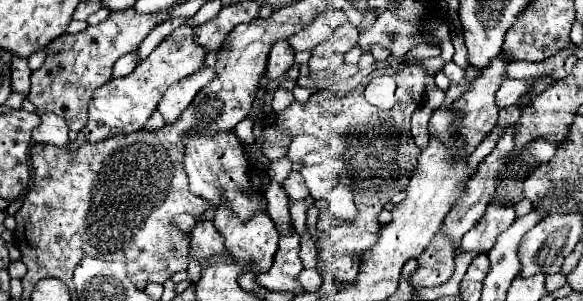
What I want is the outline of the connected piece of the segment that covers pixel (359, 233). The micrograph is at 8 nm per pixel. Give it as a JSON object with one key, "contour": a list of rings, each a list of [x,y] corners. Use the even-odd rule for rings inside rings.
{"contour":[[[406,59],[404,61],[404,69],[400,71],[400,73],[396,73],[394,75],[394,79],[396,79],[396,105],[390,109],[390,111],[382,111],[382,109],[378,109],[378,107],[374,107],[374,105],[370,105],[366,99],[364,99],[364,83],[360,85],[360,87],[356,87],[354,91],[350,91],[348,95],[344,95],[344,97],[334,97],[332,99],[332,93],[330,91],[318,91],[318,93],[314,93],[312,97],[310,97],[310,101],[308,103],[292,103],[288,109],[284,109],[284,111],[280,111],[278,115],[276,115],[276,123],[272,123],[272,125],[268,125],[266,129],[264,129],[264,143],[262,143],[262,153],[270,159],[270,161],[278,161],[278,159],[282,159],[282,157],[286,157],[286,151],[288,151],[288,147],[290,147],[290,143],[292,143],[292,139],[294,137],[298,137],[298,135],[314,135],[314,137],[318,137],[320,141],[324,141],[326,145],[330,145],[330,151],[332,153],[336,153],[338,155],[338,159],[340,159],[340,183],[338,185],[346,185],[350,191],[352,191],[352,195],[354,195],[354,201],[356,201],[356,207],[358,207],[358,219],[356,221],[345,221],[345,223],[350,225],[340,225],[340,217],[336,217],[330,209],[328,209],[329,213],[331,213],[331,217],[328,214],[323,214],[325,216],[321,217],[321,221],[317,222],[317,231],[318,235],[318,246],[320,248],[320,259],[325,264],[326,269],[328,271],[332,271],[332,275],[334,275],[334,279],[336,279],[336,283],[338,285],[346,285],[346,283],[354,283],[356,281],[356,275],[358,275],[358,269],[360,269],[360,259],[362,259],[362,253],[364,251],[368,251],[368,247],[372,247],[374,243],[376,243],[376,239],[380,237],[380,227],[384,227],[380,221],[378,221],[378,213],[384,209],[384,205],[392,199],[392,193],[396,193],[396,191],[404,191],[404,187],[408,185],[408,179],[410,179],[410,175],[412,175],[412,171],[414,171],[414,167],[416,167],[416,157],[420,155],[420,149],[414,145],[414,139],[412,139],[412,135],[410,135],[410,115],[414,113],[414,109],[416,107],[420,107],[422,105],[422,91],[426,89],[426,79],[430,79],[430,75],[426,73],[426,69],[422,67],[422,63],[420,61],[414,61],[414,59]]]}

